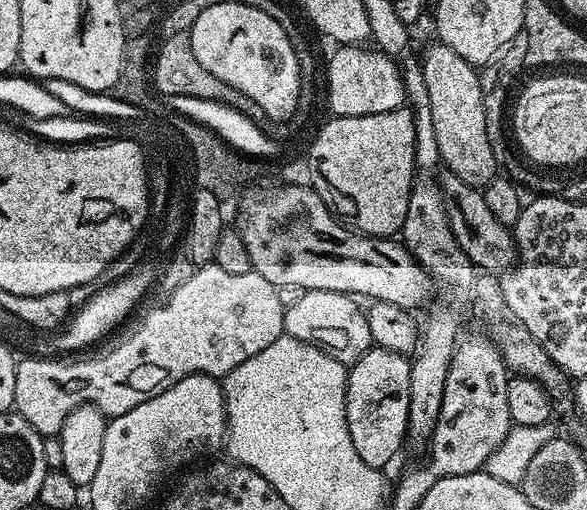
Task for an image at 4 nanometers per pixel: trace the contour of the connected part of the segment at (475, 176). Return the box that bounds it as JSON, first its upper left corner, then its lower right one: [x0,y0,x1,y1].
[421,42,499,186]

